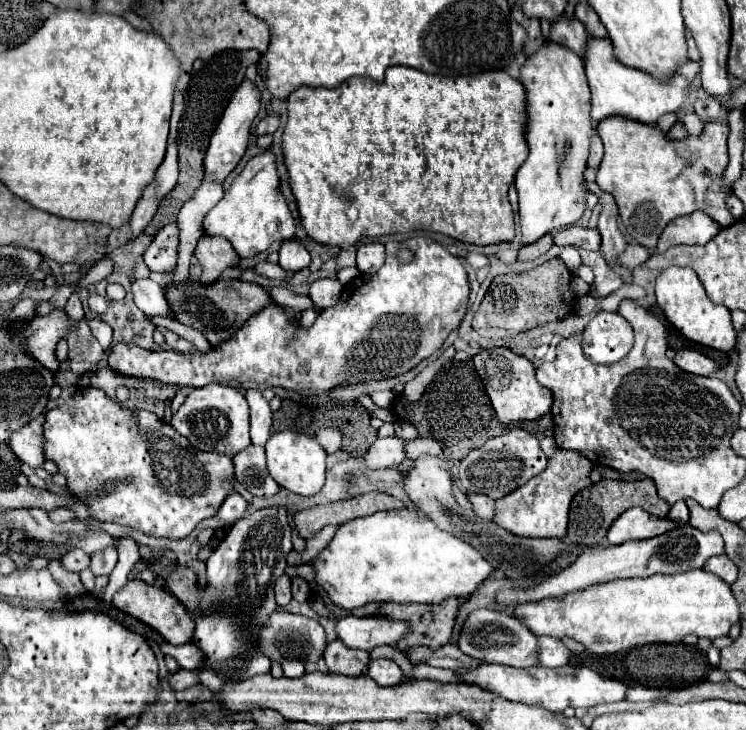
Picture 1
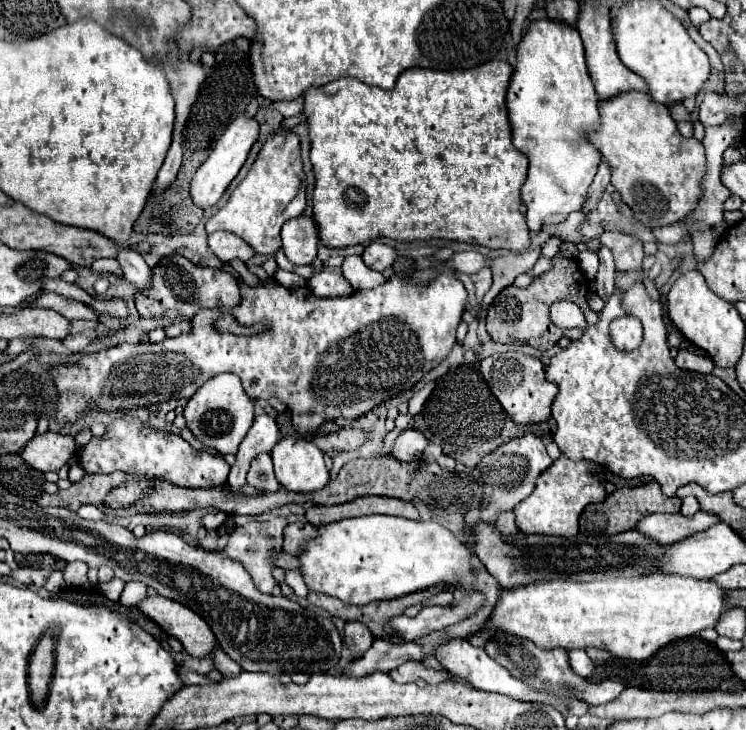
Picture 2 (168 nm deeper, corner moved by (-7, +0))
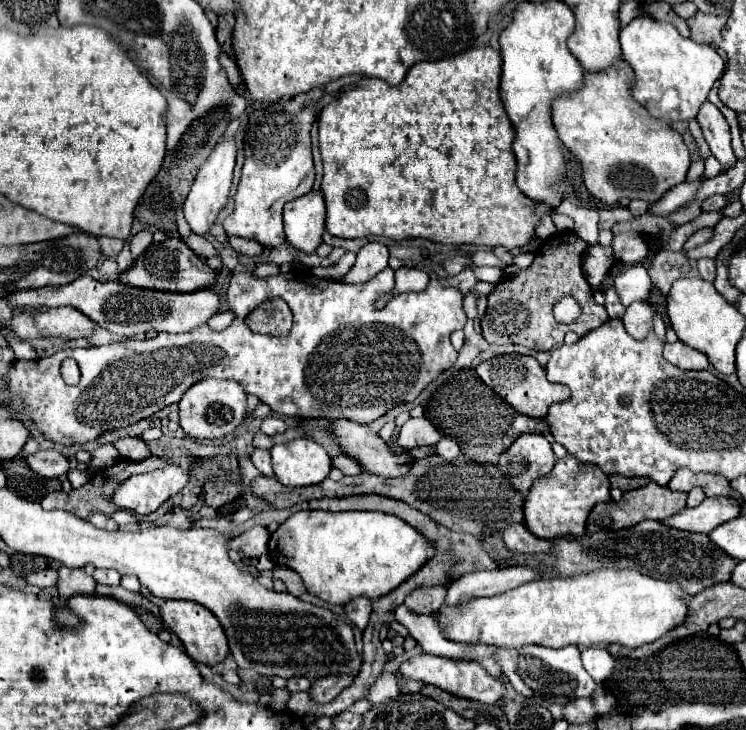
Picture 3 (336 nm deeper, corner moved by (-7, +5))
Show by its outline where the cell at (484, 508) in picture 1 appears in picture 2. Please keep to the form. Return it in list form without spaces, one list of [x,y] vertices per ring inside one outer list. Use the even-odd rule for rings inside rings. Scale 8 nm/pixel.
[[[498,513],[498,521],[494,523],[494,527],[502,533],[502,535],[516,535],[518,529],[514,525],[514,513]]]

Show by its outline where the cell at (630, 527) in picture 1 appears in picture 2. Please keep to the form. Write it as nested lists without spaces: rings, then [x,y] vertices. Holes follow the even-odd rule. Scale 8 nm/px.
[[[698,511],[692,517],[652,513],[652,515],[646,515],[638,521],[636,531],[652,541],[658,541],[662,545],[670,545],[670,543],[686,539],[688,535],[694,535],[698,531],[708,529],[714,523],[718,523],[718,517],[708,515],[704,511]]]

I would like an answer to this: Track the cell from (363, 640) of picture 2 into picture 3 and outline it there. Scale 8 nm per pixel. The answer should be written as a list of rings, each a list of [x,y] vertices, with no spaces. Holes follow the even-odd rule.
[[[358,596],[358,600],[350,600],[348,604],[344,604],[344,610],[346,610],[350,622],[354,622],[360,630],[364,630],[370,620],[372,600],[366,600],[366,596]]]

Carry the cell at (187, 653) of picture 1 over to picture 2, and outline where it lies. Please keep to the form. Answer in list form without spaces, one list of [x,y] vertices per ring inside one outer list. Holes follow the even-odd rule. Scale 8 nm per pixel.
[[[216,645],[216,649],[210,653],[210,657],[214,659],[214,667],[224,675],[224,677],[234,677],[240,673],[240,667],[230,659],[226,657],[226,653]]]

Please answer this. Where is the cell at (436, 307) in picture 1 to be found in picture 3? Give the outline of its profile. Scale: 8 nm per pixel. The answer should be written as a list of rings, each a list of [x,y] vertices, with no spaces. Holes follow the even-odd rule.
[[[386,268],[382,270],[376,278],[364,282],[364,284],[342,284],[338,280],[324,280],[324,278],[316,278],[312,276],[308,270],[290,270],[288,274],[278,274],[278,276],[272,276],[268,280],[260,280],[260,278],[254,278],[250,272],[240,272],[240,274],[232,274],[230,278],[230,288],[228,288],[228,294],[226,294],[226,300],[230,304],[230,310],[236,314],[236,320],[222,332],[212,332],[206,324],[202,324],[200,328],[188,332],[188,334],[158,334],[154,340],[124,340],[124,342],[118,342],[118,344],[108,344],[108,346],[100,346],[100,348],[66,348],[66,350],[60,350],[48,358],[38,358],[38,360],[16,360],[14,366],[8,370],[8,374],[4,376],[4,382],[6,382],[6,388],[22,398],[24,406],[26,406],[26,414],[30,420],[34,420],[38,432],[52,440],[52,442],[58,442],[58,444],[64,444],[64,446],[72,446],[72,444],[86,444],[86,442],[92,442],[96,440],[98,436],[102,436],[104,432],[110,432],[110,430],[118,430],[118,428],[124,428],[124,426],[130,426],[134,422],[140,422],[148,416],[152,416],[154,412],[162,410],[164,406],[170,406],[174,402],[178,402],[182,398],[182,394],[198,380],[204,380],[204,378],[224,378],[224,380],[236,380],[248,394],[254,394],[256,398],[260,398],[262,404],[268,404],[274,412],[278,414],[284,414],[284,416],[298,416],[298,418],[348,418],[348,420],[354,420],[354,422],[360,422],[360,424],[370,424],[374,420],[378,420],[380,416],[384,416],[388,410],[400,406],[400,404],[408,404],[408,402],[414,402],[414,398],[430,384],[434,382],[444,370],[448,370],[454,362],[456,362],[456,356],[458,352],[454,350],[454,346],[450,344],[450,334],[458,328],[464,328],[466,324],[466,314],[462,310],[462,292],[458,288],[446,288],[442,286],[438,280],[430,280],[426,290],[422,292],[406,292],[406,294],[398,294],[394,296],[384,310],[376,310],[374,308],[374,300],[386,292],[394,290],[394,270],[392,268]],[[276,296],[282,296],[292,314],[294,314],[294,326],[292,330],[286,334],[286,336],[266,336],[258,333],[253,333],[249,328],[246,328],[244,324],[244,318],[248,316],[248,312],[252,312],[256,306],[260,306],[264,300],[268,298],[276,298]],[[64,358],[74,358],[78,368],[80,368],[80,382],[76,386],[68,386],[62,376],[60,376],[60,364]]]

